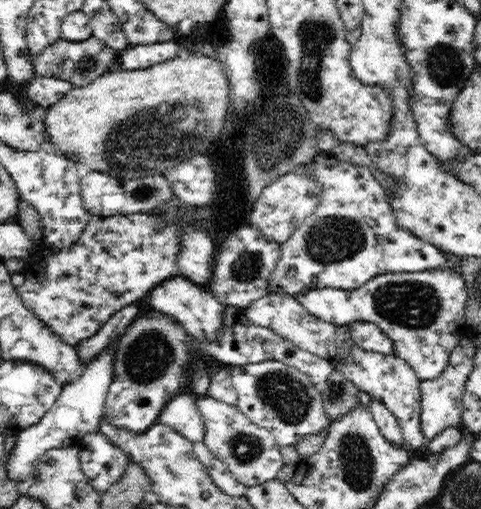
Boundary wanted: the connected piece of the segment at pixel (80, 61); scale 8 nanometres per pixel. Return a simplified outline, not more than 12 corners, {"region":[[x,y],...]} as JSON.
{"region":[[92,35],[36,55],[36,76],[80,88],[104,75],[116,51]]}

